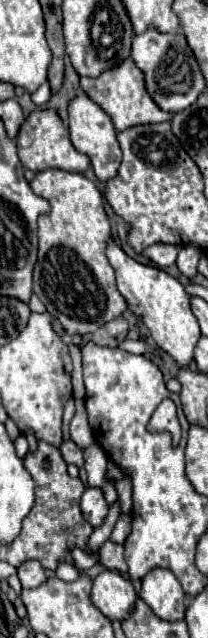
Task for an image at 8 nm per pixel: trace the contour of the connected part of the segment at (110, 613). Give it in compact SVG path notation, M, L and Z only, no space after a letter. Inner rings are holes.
M104 570L92 580L92 604L110 620L124 620L136 600L136 590L120 572Z

